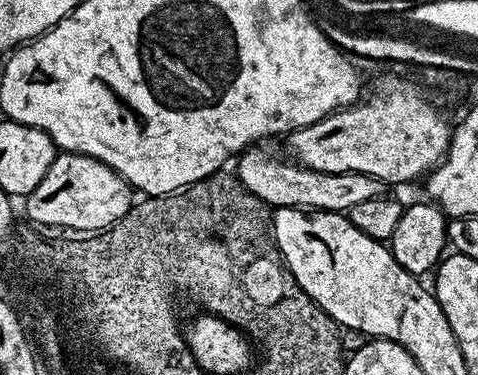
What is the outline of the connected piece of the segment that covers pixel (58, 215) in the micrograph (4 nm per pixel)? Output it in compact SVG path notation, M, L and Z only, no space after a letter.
M61 152L54 158L51 168L47 168L47 176L43 176L24 199L25 214L41 226L96 232L107 229L127 213L135 202L132 196L129 183L107 164L86 154Z

